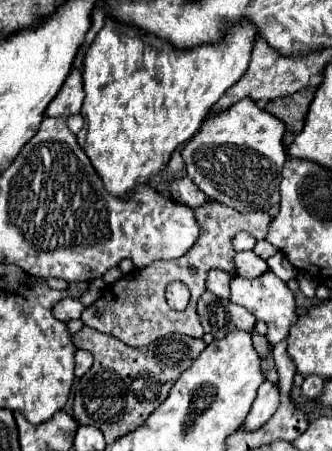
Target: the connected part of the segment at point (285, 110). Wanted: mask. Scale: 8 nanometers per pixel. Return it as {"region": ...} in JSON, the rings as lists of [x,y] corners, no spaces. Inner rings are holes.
{"region":[[[304,87],[302,91],[296,91],[294,95],[268,101],[266,111],[272,113],[274,117],[278,117],[286,125],[284,145],[290,145],[292,139],[304,127],[304,119],[306,119],[306,113],[308,113],[310,103],[314,99],[314,91],[316,91],[314,87]]]}

